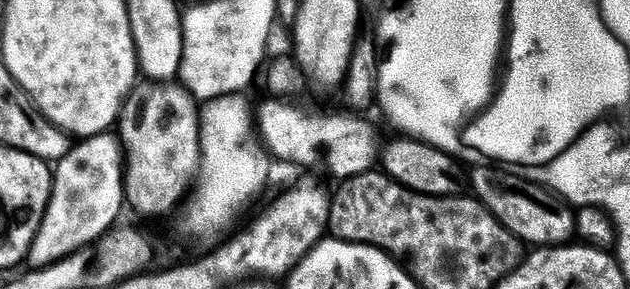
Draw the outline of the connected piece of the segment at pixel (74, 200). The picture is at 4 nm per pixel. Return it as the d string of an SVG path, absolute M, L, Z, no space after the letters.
M112 133L103 135L91 135L89 139L79 140L73 146L69 155L61 159L54 167L52 180L52 196L48 202L48 208L44 214L42 225L32 242L32 248L28 250L27 266L32 269L53 267L63 259L71 259L83 247L91 248L93 244L104 238L109 231L117 226L116 218L120 210L125 210L124 197L124 172L122 170L122 147L117 136Z

